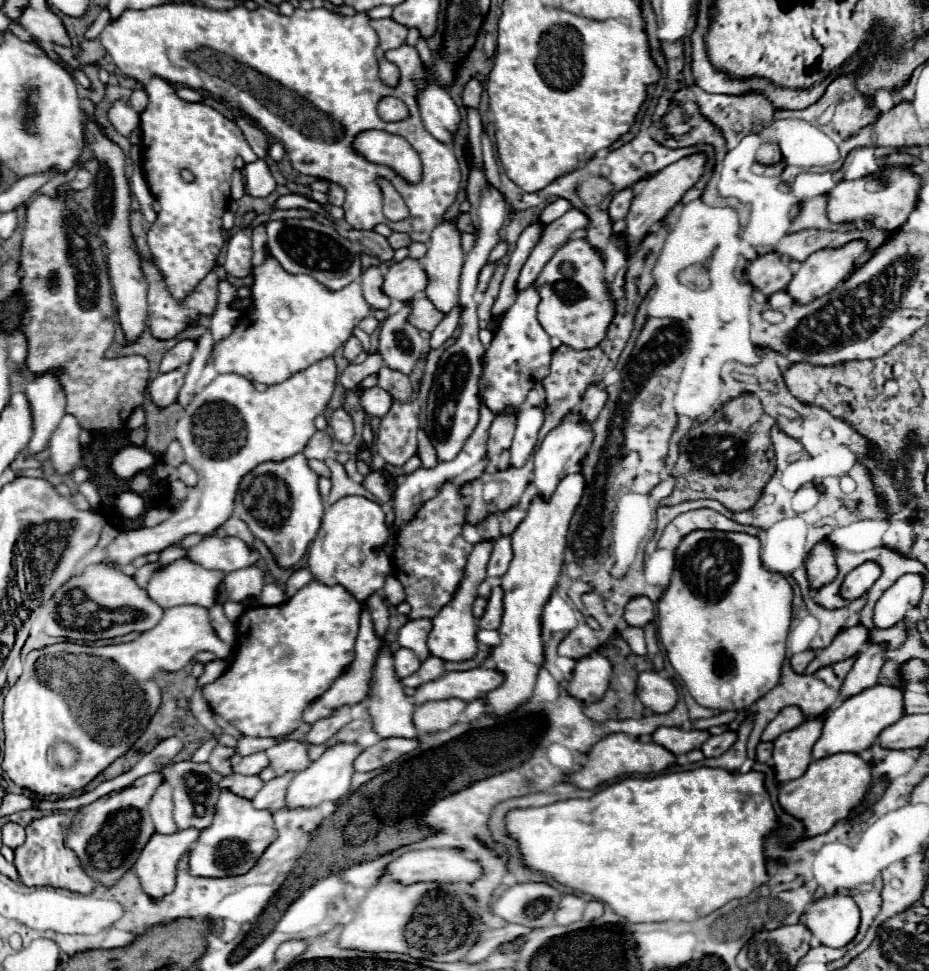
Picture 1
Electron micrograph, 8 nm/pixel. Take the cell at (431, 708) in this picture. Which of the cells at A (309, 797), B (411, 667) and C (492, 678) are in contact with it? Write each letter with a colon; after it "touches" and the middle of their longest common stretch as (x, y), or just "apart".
A: apart
B: apart
C: touches (444, 700)

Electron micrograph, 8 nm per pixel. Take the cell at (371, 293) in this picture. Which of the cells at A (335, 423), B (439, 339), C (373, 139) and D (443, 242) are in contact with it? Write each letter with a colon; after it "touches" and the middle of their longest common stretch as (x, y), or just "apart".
A: apart
B: apart
C: apart
D: apart

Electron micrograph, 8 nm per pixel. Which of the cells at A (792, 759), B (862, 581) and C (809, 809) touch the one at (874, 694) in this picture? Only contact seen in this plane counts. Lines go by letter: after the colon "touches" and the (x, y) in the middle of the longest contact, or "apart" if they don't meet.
A: touches (818, 739)
B: apart
C: touches (838, 752)

